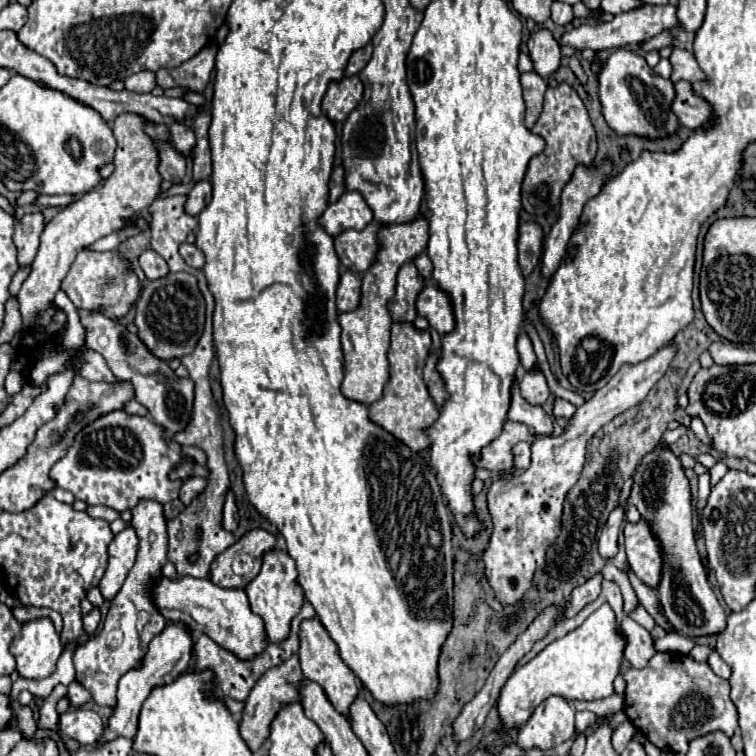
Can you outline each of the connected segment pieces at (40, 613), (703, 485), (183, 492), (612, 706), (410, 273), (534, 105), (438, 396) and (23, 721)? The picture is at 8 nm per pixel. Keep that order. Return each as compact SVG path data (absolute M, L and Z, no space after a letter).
M11 607L13 611L13 617L23 625L25 621L35 621L35 619L43 619L43 617L49 617L55 625L57 631L61 631L61 615L53 609L43 609L43 607Z
M707 471L707 473L699 475L699 503L697 503L699 515L701 515L701 509L705 505L705 499L709 497L709 491L711 491L711 487L709 487L709 471Z
M189 477L187 481L183 481L183 485L181 485L181 489L179 489L179 499L181 499L181 503L189 505L191 499L203 491L203 485L207 485L207 481L205 481L203 477Z
M613 693L613 695L609 695L609 697L605 697L605 699L599 699L599 701L587 701L587 703L573 701L571 705L573 705L577 711L581 711L581 709L589 709L589 711L593 711L597 717L603 717L603 715L621 711L625 703L623 703L623 695Z
M413 263L403 265L403 269L399 271L397 277L397 293L395 297L389 301L389 309L395 321L415 321L417 317L417 297L423 291L425 281L419 275L419 271L415 269Z
M531 71L531 73L521 75L521 87L523 87L523 95L525 95L525 105L527 105L525 125L531 129L543 109L543 95L547 91L547 83L541 75Z
M441 347L435 349L429 357L427 357L427 363L425 363L425 371L423 371L423 377L425 377L425 383L427 383L427 389L433 397L433 401L437 403L437 407L443 407L449 393L443 385L443 377L441 373L437 371L437 363L439 363L439 357L441 357Z
M19 703L13 705L13 711L15 711L15 717L19 721L19 727L21 727L21 733L25 737L33 737L35 733L35 723L33 723L33 715L31 715L31 709L25 707L25 713L23 713L23 707Z

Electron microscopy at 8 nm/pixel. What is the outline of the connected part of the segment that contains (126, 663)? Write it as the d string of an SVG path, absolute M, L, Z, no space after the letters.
M153 499L137 503L133 507L131 525L135 527L139 537L139 553L135 567L127 575L117 597L111 601L103 631L91 637L87 645L77 647L73 657L77 669L77 681L91 693L95 703L109 707L115 707L119 677L125 675L127 669L131 669L131 665L139 661L139 657L143 657L143 649L147 649L151 637L155 637L155 633L161 633L165 627L165 617L155 609L151 601L151 585L161 575L161 567L167 561L167 529L165 529L163 505Z

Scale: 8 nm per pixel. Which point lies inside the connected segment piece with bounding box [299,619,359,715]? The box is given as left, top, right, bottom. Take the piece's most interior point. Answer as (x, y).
(320, 662)

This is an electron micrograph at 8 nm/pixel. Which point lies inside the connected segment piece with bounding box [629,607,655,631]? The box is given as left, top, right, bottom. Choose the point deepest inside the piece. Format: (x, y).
(641, 616)

